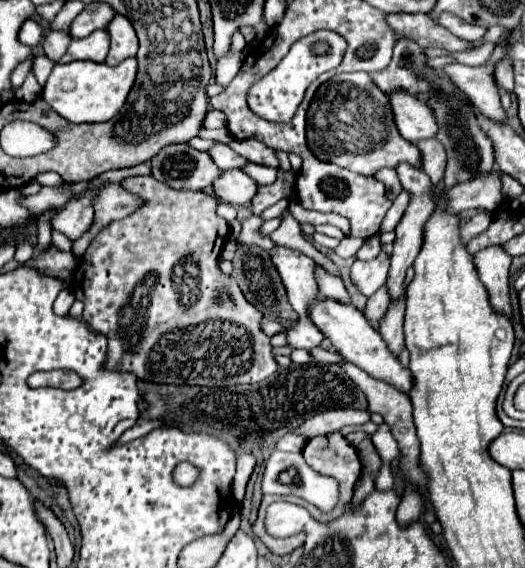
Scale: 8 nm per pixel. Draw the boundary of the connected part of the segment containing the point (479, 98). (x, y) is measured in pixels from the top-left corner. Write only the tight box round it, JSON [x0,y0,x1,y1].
[444,36,508,122]

